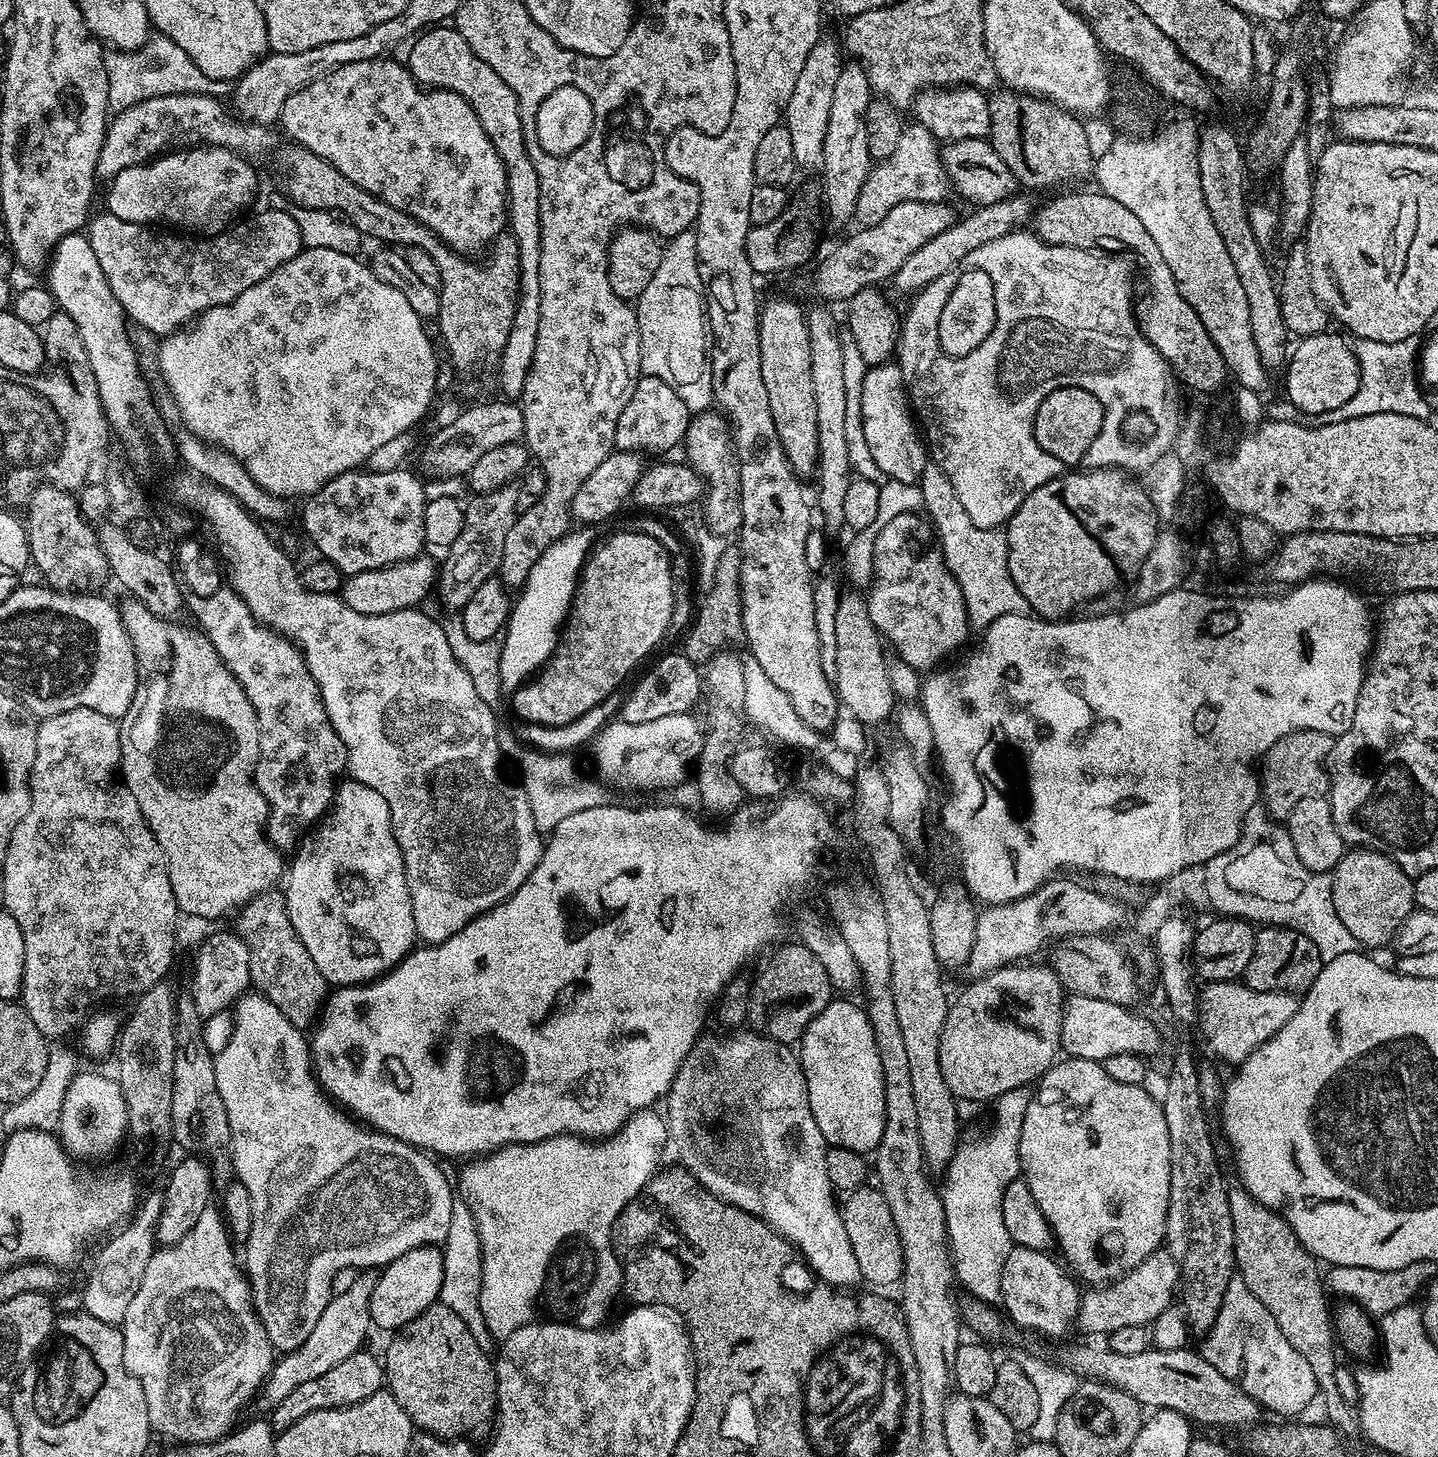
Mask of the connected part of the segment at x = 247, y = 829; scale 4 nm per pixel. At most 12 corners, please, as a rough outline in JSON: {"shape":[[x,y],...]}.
{"shape":[[133,598],[119,775],[181,913],[273,891],[258,714]]}

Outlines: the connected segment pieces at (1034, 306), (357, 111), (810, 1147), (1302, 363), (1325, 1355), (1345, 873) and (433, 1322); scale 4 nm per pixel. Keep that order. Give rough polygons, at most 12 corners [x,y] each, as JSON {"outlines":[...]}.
{"outlines":[[[1015,230],[915,293],[898,365],[1007,525],[1058,384],[1178,378],[1125,257]],[[395,58],[290,94],[278,124],[455,252],[508,222],[470,102]],[[704,1034],[666,1097],[681,1165],[862,1277],[799,1055]],[[1332,330],[1303,337],[1284,388],[1318,418],[1360,385],[1353,345]],[[1239,1182],[1239,1279],[1318,1380],[1338,1369],[1319,1261]],[[1345,851],[1334,910],[1365,949],[1391,945],[1414,910],[1391,856]],[[437,1302],[382,1352],[419,1431],[485,1439],[494,1360]]]}

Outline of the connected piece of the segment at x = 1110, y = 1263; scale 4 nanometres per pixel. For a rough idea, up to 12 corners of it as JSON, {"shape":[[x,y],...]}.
{"shape":[[1064,1058],[1022,1178],[1077,1281],[1165,1243],[1161,1101]]}

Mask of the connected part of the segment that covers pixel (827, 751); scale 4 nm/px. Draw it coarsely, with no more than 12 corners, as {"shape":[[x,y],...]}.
{"shape":[[753,656],[743,659],[745,717],[836,770],[827,735],[806,726]]}

